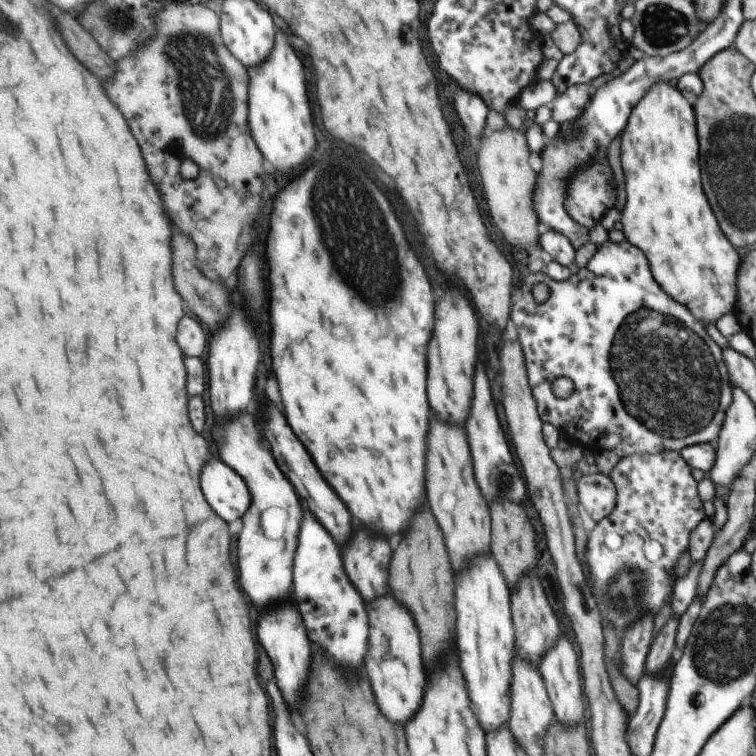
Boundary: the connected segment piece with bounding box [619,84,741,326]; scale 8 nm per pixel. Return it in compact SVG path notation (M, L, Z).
M655 84L645 96L643 102L631 110L631 122L627 122L627 130L623 128L621 136L621 168L625 174L625 206L621 210L621 226L625 240L635 242L647 258L651 258L651 270L655 270L655 278L659 278L659 286L671 294L675 302L683 302L695 320L715 326L715 320L723 314L735 310L737 304L737 266L739 256L723 236L717 226L717 220L701 192L699 184L699 148L693 124L693 112L687 100L669 84Z

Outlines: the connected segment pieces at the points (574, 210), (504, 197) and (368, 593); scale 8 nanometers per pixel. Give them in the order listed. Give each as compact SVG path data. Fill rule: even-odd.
M603 158L599 166L583 168L571 178L565 210L577 224L591 230L601 220L603 212L613 208L615 192L617 186L613 182L613 172Z
M511 128L501 132L491 132L489 136L481 136L481 148L477 154L477 166L481 172L481 186L487 202L489 216L493 224L499 228L501 236L515 246L517 250L535 250L537 246L537 212L533 212L533 194L537 184L537 174L527 164L529 150L525 146L525 138Z
M363 528L355 530L355 538L343 546L343 566L347 566L347 576L355 582L363 598L373 600L385 594L389 556L391 550L387 540L371 536Z

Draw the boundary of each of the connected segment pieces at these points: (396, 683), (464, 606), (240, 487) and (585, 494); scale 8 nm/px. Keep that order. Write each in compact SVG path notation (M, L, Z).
M387 594L379 602L367 602L367 610L371 610L371 658L367 658L365 674L369 676L375 702L379 702L383 716L395 722L407 722L419 708L425 686L417 628L411 614Z
M491 550L489 554L479 554L477 558L471 558L471 566L455 572L455 578L459 578L459 582L455 582L455 610L459 610L459 666L463 666L463 676L467 678L467 690L471 690L471 702L479 718L479 726L483 726L483 730L489 734L503 728L511 718L509 678L515 626L511 626L513 614L509 614L509 590L505 586L501 566L491 556Z
M213 458L203 470L203 492L227 522L249 512L255 500L247 480L219 458Z
M593 472L581 476L575 484L577 484L577 500L583 512L593 522L599 522L601 518L613 514L617 506L617 488L609 476Z

